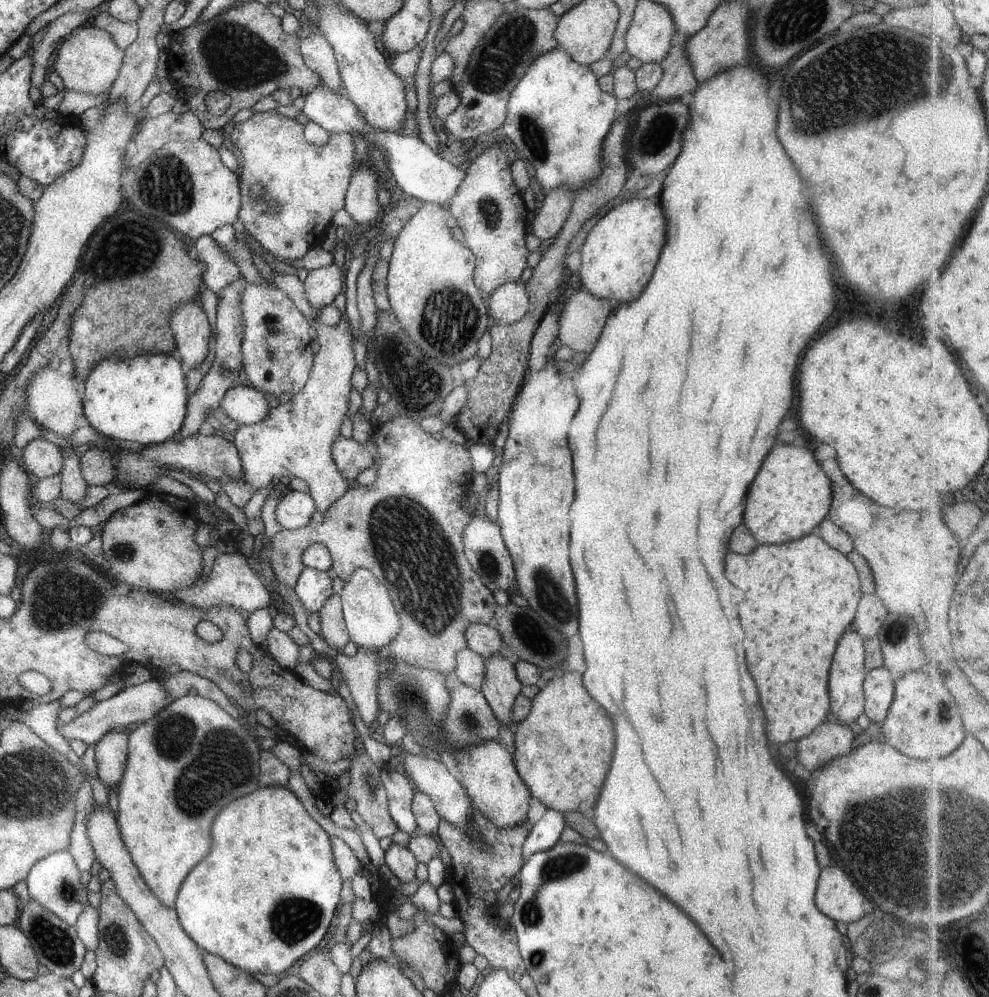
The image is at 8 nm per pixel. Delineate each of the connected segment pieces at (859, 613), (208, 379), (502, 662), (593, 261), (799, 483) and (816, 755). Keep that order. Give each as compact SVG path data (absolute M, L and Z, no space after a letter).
M862 594L857 601L852 620L855 632L863 639L876 636L887 613L883 603L875 594Z
M243 277L233 280L231 284L227 284L225 288L221 288L217 292L218 300L216 305L215 324L215 352L212 352L211 366L207 369L207 374L203 376L197 390L192 395L188 395L186 404L186 414L205 414L207 410L219 408L219 401L223 398L223 394L227 392L230 386L233 386L233 380L239 376L239 370L242 366L241 354L241 338L243 338L243 322L241 322L241 314L239 314L239 292L245 286Z
M505 655L484 659L485 674L480 691L489 703L499 724L511 724L511 704L521 691L522 684L516 676L514 663Z
M626 199L597 220L583 242L578 275L581 286L597 298L629 302L647 284L665 240L665 218L653 200Z
M777 442L765 456L745 496L743 524L759 545L783 544L816 531L832 499L830 480L806 446Z
M822 722L797 742L797 760L807 772L813 772L829 760L847 756L854 736L847 725Z

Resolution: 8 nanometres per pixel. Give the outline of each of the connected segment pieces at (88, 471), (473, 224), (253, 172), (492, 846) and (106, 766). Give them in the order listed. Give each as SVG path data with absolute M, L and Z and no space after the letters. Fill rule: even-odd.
M89 448L79 458L81 476L87 486L106 486L113 481L111 454L99 448Z
M492 144L477 154L475 159L469 163L463 180L457 186L453 198L449 200L448 211L450 216L455 218L459 230L463 232L463 246L467 247L475 258L475 268L473 269L473 284L477 290L486 297L495 288L504 282L519 280L523 268L526 267L528 251L525 247L524 237L527 233L525 229L525 216L528 210L525 208L521 198L521 192L515 188L513 178L509 170L512 158L505 151L499 148L499 144Z
M270 109L252 113L247 120L232 126L227 141L230 141L243 157L238 176L241 204L237 219L243 224L245 232L260 244L263 250L289 262L302 257L307 250L320 246L331 217L345 204L345 193L357 161L353 159L355 146L350 134L329 133L329 140L323 146L318 146L305 140L303 124L276 112L277 110ZM253 184L259 184L263 192L277 204L277 210L273 214L265 212L267 204L263 200L253 198L249 194Z
M474 809L469 812L467 820L477 830L477 838L483 844L481 848L475 848L475 844L471 844L471 836L467 836L463 828L451 826L443 818L439 819L435 830L450 856L451 870L448 882L454 893L454 911L462 922L465 942L477 955L481 954L489 962L491 969L503 969L514 981L518 981L526 970L517 950L516 934L512 924L498 917L496 913L496 893L519 872L524 863L521 859L521 846L529 834L530 825L524 821L523 824L515 824L513 827L497 828L481 812Z
M109 730L94 744L96 776L109 790L113 790L123 776L127 751L127 734L120 730Z

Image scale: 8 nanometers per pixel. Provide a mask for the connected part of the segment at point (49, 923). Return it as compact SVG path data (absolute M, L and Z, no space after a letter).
M33 900L20 903L18 912L15 924L29 938L31 948L34 949L34 954L41 966L45 966L50 973L63 978L70 977L75 970L79 970L86 948L76 935L74 926L69 926L67 922L57 918L53 912L47 912L43 906L39 906Z

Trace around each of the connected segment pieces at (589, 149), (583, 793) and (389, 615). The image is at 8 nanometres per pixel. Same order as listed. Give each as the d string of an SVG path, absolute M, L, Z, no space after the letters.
M559 47L551 48L529 64L529 68L511 90L506 104L505 120L496 133L499 136L506 135L517 152L516 157L533 166L535 177L532 184L539 192L543 190L547 193L555 186L565 186L567 190L575 192L602 174L601 148L603 138L616 119L615 104L615 96L599 88L597 78L589 65L577 64Z
M576 671L556 673L530 700L531 710L527 713L527 718L516 723L513 728L512 756L517 776L523 780L530 796L537 798L543 806L561 814L580 812L591 816L613 750L611 720L607 718L603 708L595 704L595 700L587 694L581 674Z
M356 568L344 584L343 590L338 595L340 596L343 622L345 622L351 642L357 648L383 652L388 642L397 636L400 627L399 618L395 614L387 588L381 584L380 579L364 568Z

